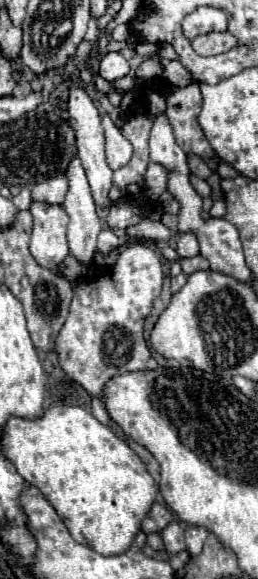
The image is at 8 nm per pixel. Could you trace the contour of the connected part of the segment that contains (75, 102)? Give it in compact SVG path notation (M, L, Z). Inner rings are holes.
M70 88L68 112L70 112L72 128L74 128L76 140L78 140L78 158L84 166L86 176L88 176L94 202L100 208L110 208L114 204L108 196L108 192L112 188L112 170L110 170L110 166L106 164L106 158L104 158L104 130L102 130L102 122L100 122L100 112L98 112L92 96L84 88Z

